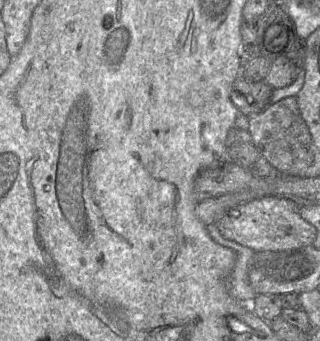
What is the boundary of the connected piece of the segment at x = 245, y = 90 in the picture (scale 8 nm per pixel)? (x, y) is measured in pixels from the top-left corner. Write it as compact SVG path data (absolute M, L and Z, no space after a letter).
M240 74L233 82L230 99L241 113L253 116L271 104L273 90L264 80L248 81Z

